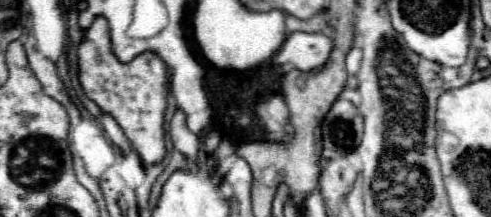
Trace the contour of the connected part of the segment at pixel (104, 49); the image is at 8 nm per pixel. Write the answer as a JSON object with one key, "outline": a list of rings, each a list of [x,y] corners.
{"outline":[[[96,17],[78,47],[80,83],[86,95],[106,113],[110,113],[124,135],[134,145],[144,165],[164,159],[164,113],[168,97],[168,67],[156,53],[140,53],[130,63],[120,63],[112,51],[110,27],[104,17]]]}

